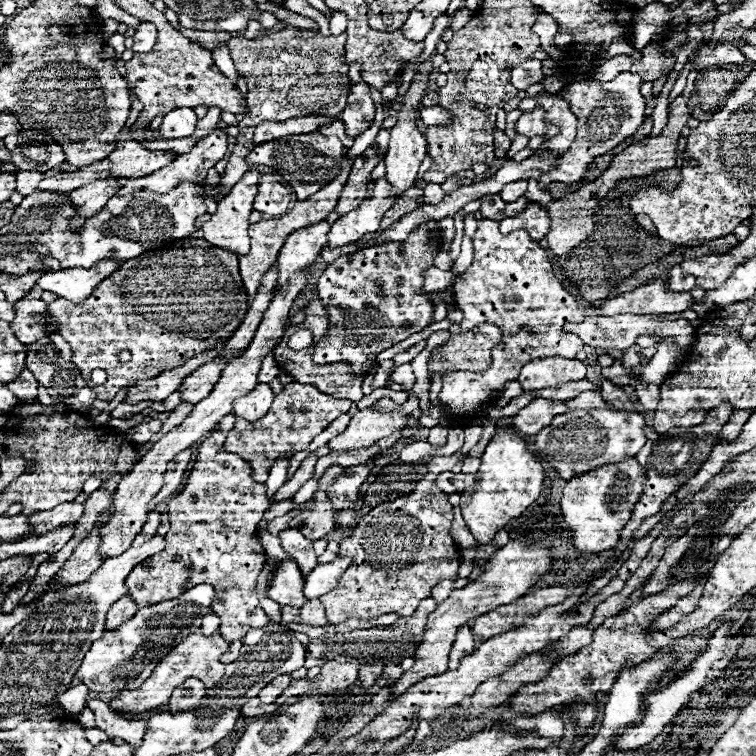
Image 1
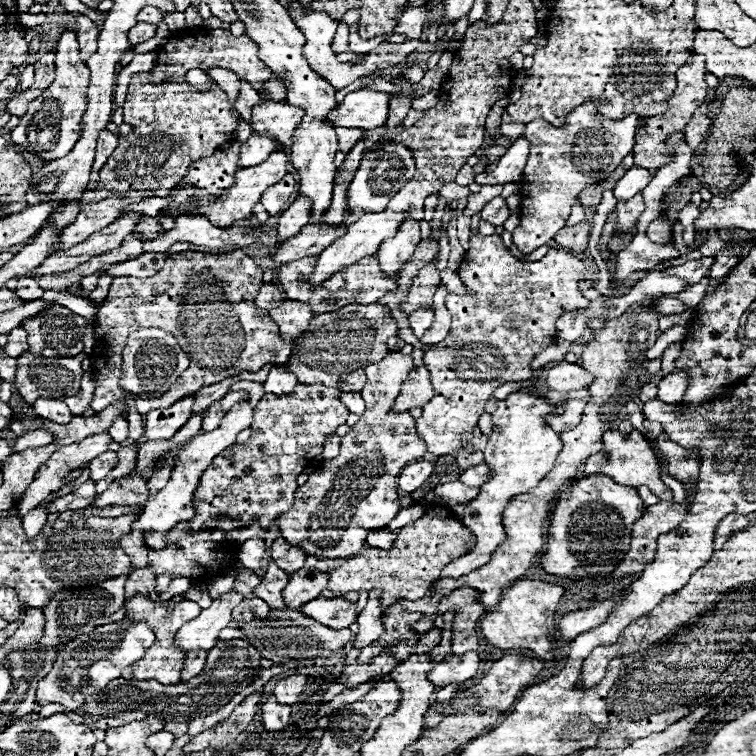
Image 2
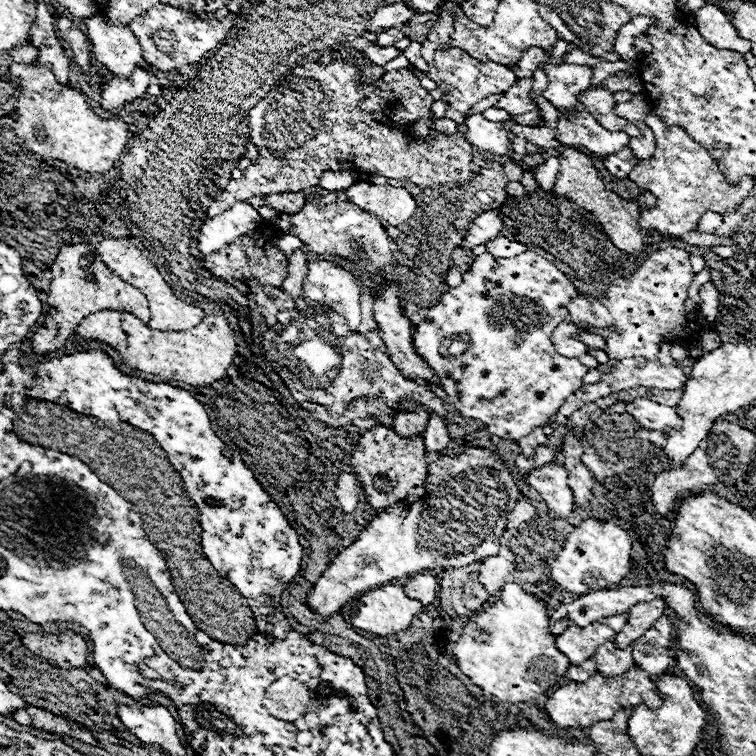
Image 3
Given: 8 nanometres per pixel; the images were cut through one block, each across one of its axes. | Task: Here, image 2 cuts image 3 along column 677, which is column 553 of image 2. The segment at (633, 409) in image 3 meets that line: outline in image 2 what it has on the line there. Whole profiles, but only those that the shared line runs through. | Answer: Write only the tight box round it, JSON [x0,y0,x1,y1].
[544,400,584,432]

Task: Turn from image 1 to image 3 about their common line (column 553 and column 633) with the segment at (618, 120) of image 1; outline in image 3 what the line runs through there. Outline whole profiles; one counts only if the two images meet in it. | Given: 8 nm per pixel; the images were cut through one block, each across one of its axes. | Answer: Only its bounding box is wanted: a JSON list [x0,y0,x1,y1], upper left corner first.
[628,112,754,238]

